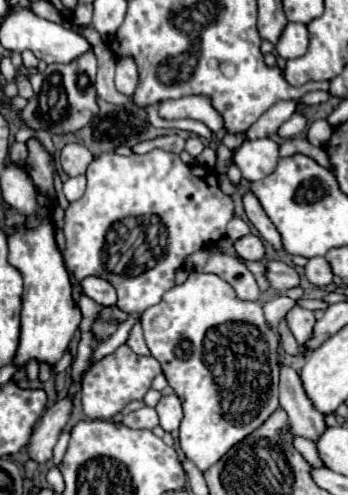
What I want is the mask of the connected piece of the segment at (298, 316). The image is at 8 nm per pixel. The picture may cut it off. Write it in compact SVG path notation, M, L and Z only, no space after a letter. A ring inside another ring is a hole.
M293 306L287 314L285 320L289 324L289 330L293 332L293 336L299 342L299 352L303 352L303 344L307 342L307 338L311 336L313 324L315 324L315 316L311 310L305 310L301 306Z

